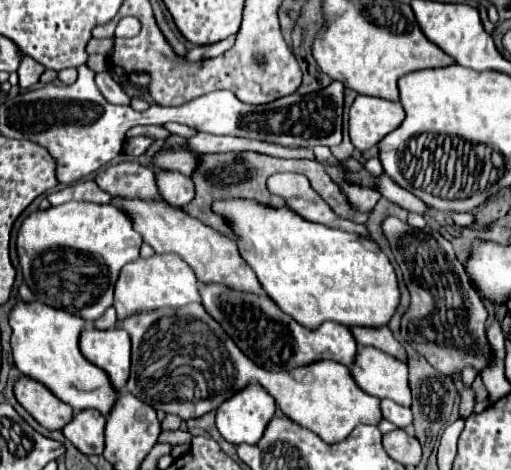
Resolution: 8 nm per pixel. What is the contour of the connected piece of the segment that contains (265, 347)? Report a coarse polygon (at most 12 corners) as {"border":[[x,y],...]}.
{"border":[[199,283],[205,311],[267,371],[351,365],[349,327],[299,325],[267,295]]}

